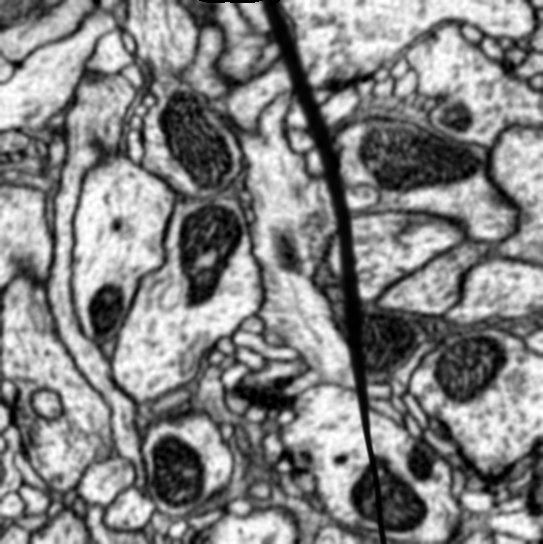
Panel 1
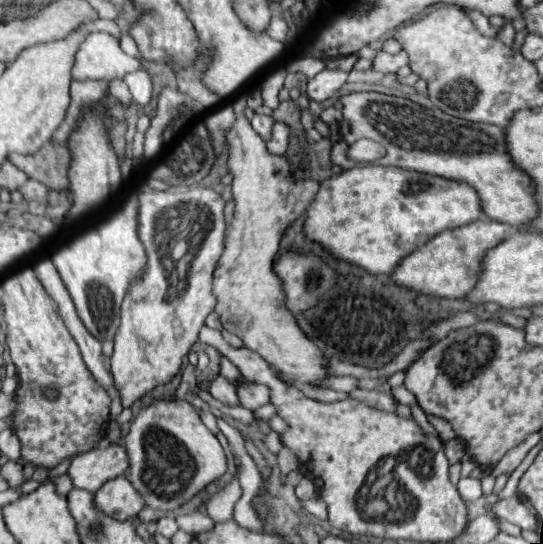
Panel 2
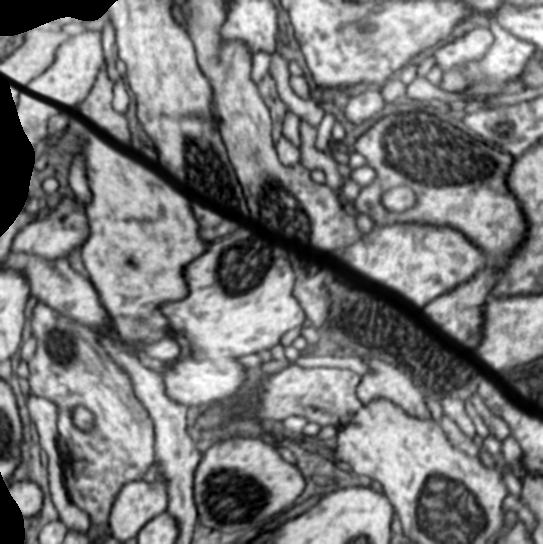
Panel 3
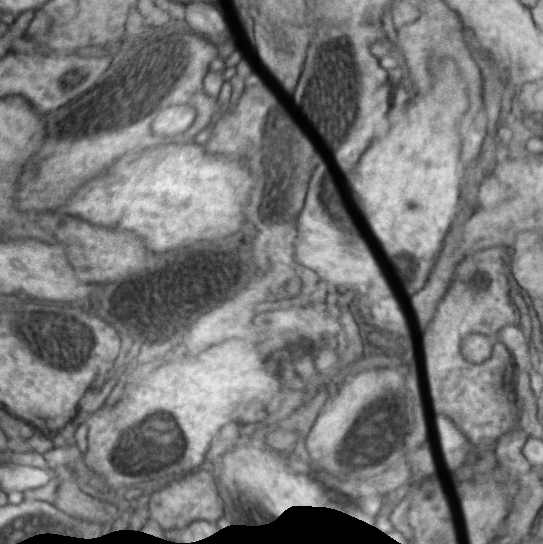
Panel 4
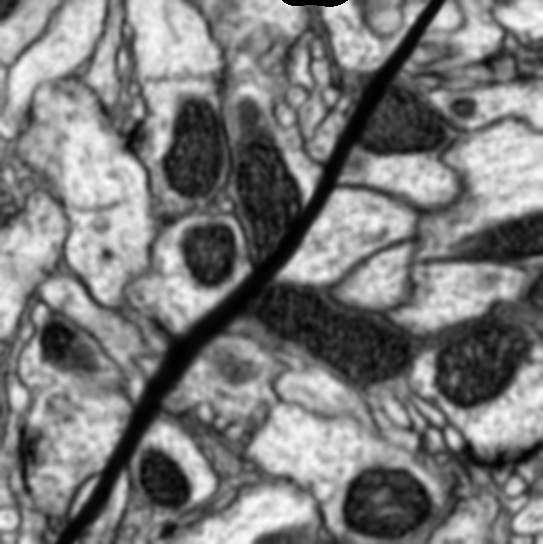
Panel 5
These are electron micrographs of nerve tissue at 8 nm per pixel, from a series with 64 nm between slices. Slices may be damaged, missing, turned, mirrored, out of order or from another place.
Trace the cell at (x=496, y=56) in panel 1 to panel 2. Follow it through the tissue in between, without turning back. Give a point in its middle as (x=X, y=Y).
(x=481, y=23)

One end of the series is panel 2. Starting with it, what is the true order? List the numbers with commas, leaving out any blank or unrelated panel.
2, 1, 4, 3, 5

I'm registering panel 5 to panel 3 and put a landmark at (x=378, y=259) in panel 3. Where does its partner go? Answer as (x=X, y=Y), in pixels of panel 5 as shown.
(x=330, y=211)

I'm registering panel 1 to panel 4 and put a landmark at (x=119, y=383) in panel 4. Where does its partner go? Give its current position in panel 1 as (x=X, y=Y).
(x=414, y=425)

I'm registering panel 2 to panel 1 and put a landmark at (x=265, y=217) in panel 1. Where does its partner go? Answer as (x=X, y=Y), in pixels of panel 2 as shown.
(x=242, y=199)

